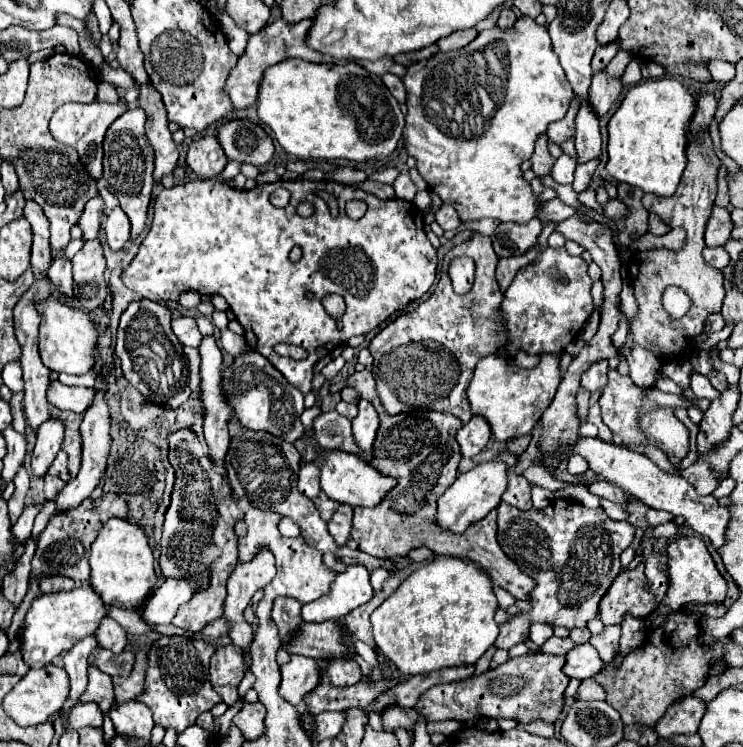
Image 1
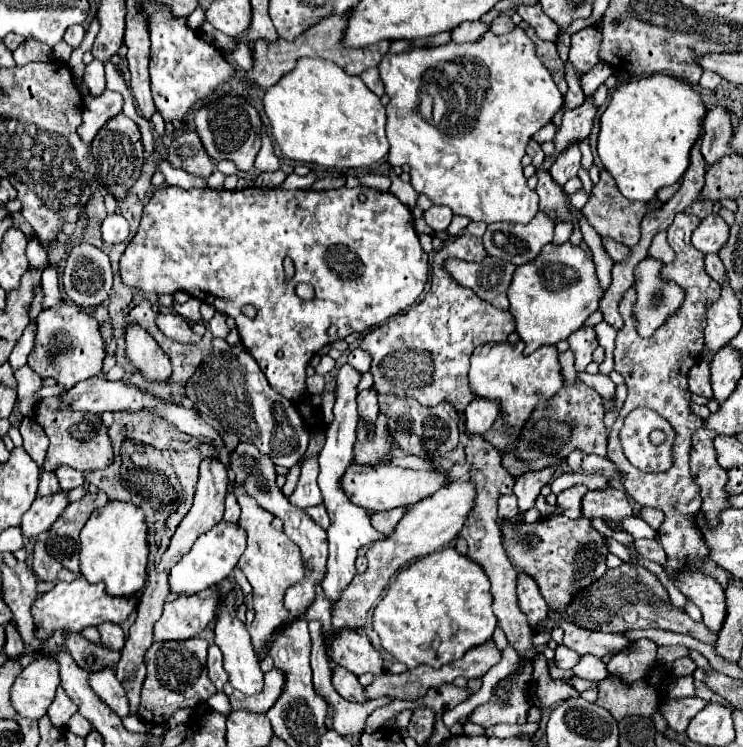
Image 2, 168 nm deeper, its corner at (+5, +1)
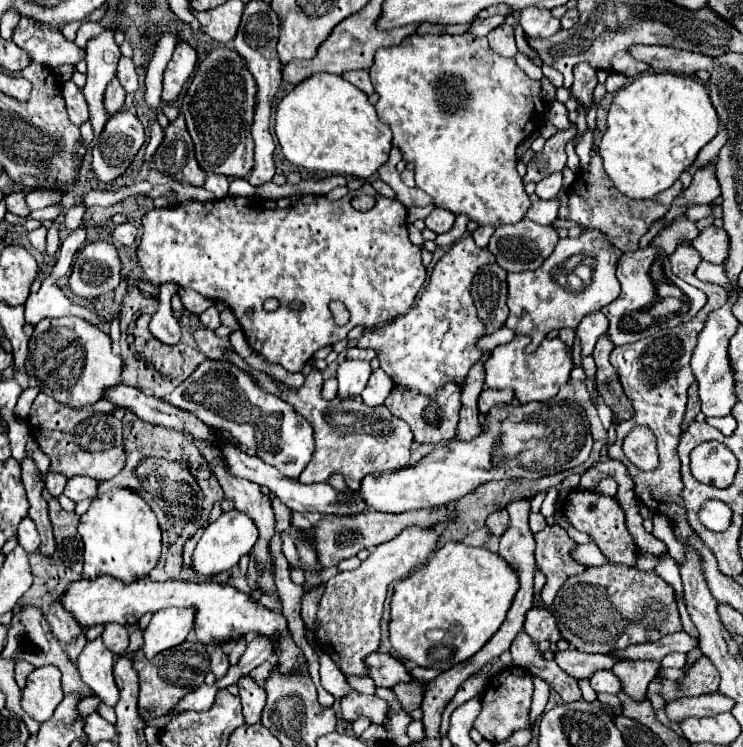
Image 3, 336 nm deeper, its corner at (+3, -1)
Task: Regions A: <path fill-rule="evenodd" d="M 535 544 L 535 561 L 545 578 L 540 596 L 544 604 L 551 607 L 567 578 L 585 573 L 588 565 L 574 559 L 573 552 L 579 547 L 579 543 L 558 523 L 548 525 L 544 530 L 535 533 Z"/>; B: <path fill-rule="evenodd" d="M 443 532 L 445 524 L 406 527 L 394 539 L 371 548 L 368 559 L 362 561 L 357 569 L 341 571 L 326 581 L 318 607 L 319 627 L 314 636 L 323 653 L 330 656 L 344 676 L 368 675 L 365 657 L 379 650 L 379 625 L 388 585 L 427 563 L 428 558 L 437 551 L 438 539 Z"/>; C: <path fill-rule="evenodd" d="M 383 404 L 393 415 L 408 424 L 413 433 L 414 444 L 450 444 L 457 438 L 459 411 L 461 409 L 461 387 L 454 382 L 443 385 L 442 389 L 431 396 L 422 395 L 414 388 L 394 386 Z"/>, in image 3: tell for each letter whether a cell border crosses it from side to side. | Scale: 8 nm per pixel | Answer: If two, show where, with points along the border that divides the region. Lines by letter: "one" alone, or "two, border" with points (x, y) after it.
A: one
B: one
C: one

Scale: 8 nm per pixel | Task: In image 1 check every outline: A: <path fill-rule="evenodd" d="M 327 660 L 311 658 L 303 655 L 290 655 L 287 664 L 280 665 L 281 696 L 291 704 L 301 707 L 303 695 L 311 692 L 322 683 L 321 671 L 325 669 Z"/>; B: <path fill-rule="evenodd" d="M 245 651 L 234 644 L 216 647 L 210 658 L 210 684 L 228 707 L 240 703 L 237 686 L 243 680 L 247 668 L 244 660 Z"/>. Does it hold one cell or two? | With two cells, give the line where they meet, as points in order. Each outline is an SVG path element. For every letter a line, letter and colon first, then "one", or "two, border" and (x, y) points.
A: one
B: one

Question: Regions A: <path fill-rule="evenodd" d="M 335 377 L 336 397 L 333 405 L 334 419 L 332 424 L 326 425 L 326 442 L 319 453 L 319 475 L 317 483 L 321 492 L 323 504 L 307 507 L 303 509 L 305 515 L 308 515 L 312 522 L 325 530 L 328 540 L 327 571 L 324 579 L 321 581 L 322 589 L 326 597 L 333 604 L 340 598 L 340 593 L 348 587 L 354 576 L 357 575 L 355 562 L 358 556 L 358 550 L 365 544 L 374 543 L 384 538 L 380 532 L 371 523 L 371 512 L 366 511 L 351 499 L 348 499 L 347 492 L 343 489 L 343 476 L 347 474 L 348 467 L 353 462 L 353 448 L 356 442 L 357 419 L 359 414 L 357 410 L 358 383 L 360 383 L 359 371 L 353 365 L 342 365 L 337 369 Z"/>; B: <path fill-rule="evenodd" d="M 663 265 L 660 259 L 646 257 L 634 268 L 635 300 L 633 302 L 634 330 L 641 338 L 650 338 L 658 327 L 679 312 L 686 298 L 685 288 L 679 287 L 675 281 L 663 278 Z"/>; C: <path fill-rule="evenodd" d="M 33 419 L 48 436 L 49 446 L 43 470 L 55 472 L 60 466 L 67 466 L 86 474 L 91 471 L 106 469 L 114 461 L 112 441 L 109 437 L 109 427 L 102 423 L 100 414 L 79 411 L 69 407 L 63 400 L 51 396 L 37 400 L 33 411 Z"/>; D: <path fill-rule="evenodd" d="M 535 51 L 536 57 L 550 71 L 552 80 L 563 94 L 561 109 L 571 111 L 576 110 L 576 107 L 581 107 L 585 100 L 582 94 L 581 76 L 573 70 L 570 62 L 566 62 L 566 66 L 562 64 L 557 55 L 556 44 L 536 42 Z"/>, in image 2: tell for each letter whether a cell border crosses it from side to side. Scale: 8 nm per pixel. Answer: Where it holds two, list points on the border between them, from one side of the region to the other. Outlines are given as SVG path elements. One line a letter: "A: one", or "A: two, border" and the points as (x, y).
A: two, border (323, 504), (328, 517), (328, 525), (324, 529)
B: one
C: one
D: two, border (565, 66), (564, 76), (567, 87), (564, 94)

